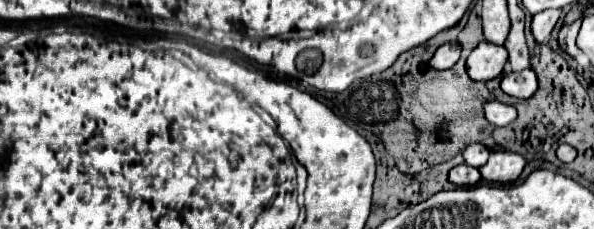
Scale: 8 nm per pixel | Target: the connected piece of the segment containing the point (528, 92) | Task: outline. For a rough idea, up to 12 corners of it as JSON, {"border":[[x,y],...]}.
{"border":[[533,69],[507,73],[501,89],[517,99],[537,91]]}

